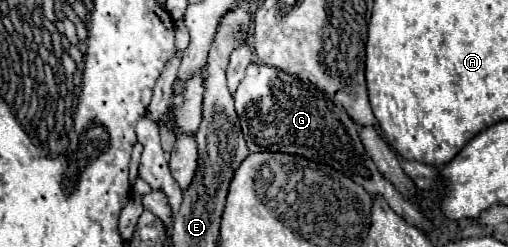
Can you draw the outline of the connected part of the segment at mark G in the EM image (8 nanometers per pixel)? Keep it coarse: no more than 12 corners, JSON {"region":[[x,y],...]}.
{"region":[[250,64],[234,100],[250,152],[326,164],[420,230],[356,124],[322,90]]}

